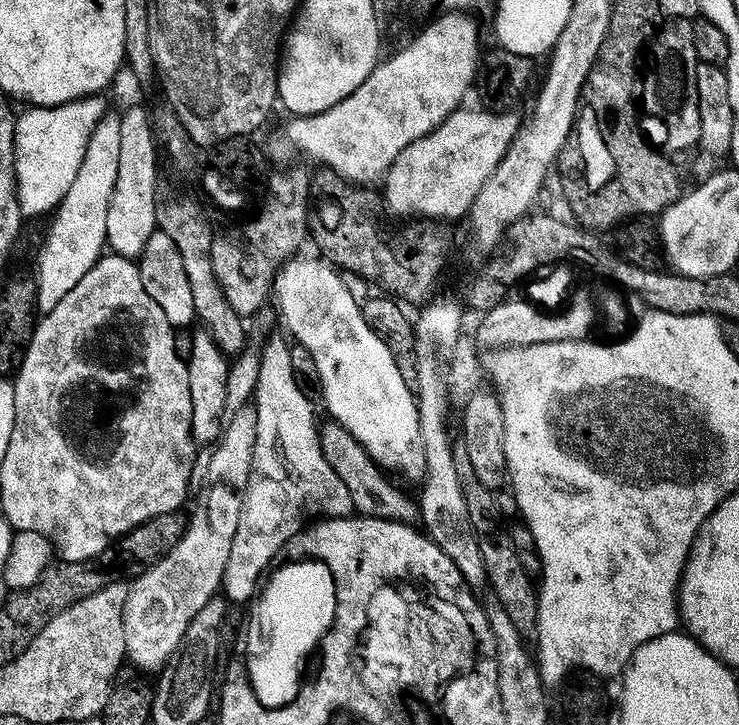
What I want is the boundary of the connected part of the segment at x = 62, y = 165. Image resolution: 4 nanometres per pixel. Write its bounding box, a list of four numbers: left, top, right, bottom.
[16,98,102,217]

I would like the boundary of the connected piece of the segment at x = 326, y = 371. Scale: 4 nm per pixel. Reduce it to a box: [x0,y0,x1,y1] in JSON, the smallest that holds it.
[272,258,426,481]

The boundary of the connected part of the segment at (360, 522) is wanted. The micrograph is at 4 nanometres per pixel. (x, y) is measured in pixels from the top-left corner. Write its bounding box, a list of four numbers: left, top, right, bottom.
[282,514,454,649]

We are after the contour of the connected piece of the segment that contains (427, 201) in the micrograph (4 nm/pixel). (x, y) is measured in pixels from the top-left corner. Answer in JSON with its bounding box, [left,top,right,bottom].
[382,111,518,222]

